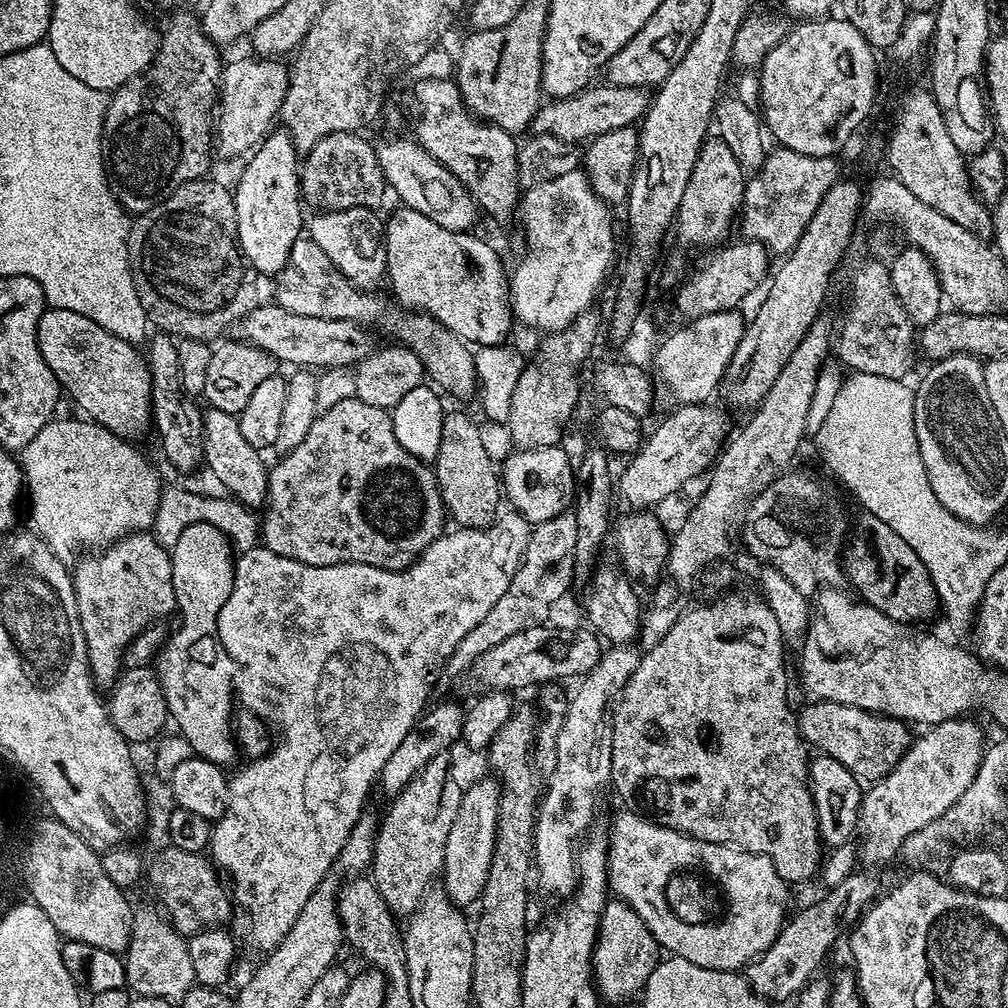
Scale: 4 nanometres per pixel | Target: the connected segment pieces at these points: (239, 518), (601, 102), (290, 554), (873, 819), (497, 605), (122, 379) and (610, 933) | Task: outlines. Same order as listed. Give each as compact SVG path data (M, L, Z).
M176 486L165 487L159 500L157 513L155 514L152 533L161 545L167 548L175 546L186 526L194 524L210 524L218 526L227 534L235 549L246 552L248 549L257 547L260 540L260 522L257 515L248 509L240 501L225 496L206 496L186 488Z
M605 83L605 88L589 86L583 92L573 96L562 96L541 103L530 125L531 131L538 135L552 135L564 141L568 146L575 145L575 140L587 142L594 136L601 136L610 130L631 128L644 116L650 103L647 88L631 88L621 84Z
M355 398L343 400L334 406L323 409L317 415L314 426L306 430L306 438L294 446L294 450L283 453L281 460L271 465L268 474L268 499L262 514L263 547L274 550L274 554L282 554L282 558L294 558L294 562L306 562L310 566L330 566L331 564L365 564L375 568L385 568L401 572L416 561L439 536L446 531L446 511L443 496L436 481L436 473L425 461L410 454L395 437L392 417L385 409L378 406L366 406L366 402Z
M963 716L963 717L952 717L948 719L946 722L938 723L935 725L931 725L925 732L927 732L924 736L918 736L913 744L909 747L906 755L903 756L902 759L887 773L887 775L878 781L875 781L869 788L864 792L863 802L860 804L860 832L864 838L860 840L860 854L863 858L863 861L866 861L870 864L880 864L882 862L888 861L890 858L894 857L901 851L903 847L903 843L905 840L908 840L909 837L913 836L920 829L924 829L926 825L930 822L936 820L941 817L942 814L946 812L970 788L973 784L974 778L977 776L977 771L979 766L981 765L984 755L986 753L986 743L984 744L984 732L981 726L970 720L971 717Z
M572 510L559 512L554 518L550 518L546 522L533 527L528 539L528 545L524 551L524 557L520 559L520 565L506 590L506 594L502 594L502 598L498 598L498 602L494 602L494 607L490 609L490 614L486 614L486 618L482 618L482 622L478 622L478 626L474 626L474 630L470 630L470 634L466 634L466 638L462 638L462 642L458 642L454 654L450 654L450 658L443 666L443 679L452 680L455 676L463 677L471 664L479 656L486 654L486 650L490 650L490 646L498 646L498 642L506 642L506 638L510 638L510 634L518 634L518 630L530 630L549 619L547 616L551 614L552 607L567 594L568 587L574 584L574 548L576 545L577 523Z
M45 307L42 318L38 322L36 331L38 350L42 358L46 358L46 366L54 370L61 389L81 408L83 415L89 421L96 421L114 434L135 438L144 431L149 431L153 423L152 415L152 374L148 369L145 353L129 340L118 338L110 334L110 330L102 330L98 322L78 314L75 310L62 310L61 308Z
M609 899L604 906L604 913L600 916L596 949L592 951L592 975L599 995L605 1001L613 1000L616 1004L630 999L631 996L639 997L661 959L661 946L646 926L646 922L642 922L642 918L638 918L636 911L624 900Z

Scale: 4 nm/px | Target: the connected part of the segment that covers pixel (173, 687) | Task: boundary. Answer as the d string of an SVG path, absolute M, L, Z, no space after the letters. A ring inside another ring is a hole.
M215 635L183 644L176 640L163 649L159 657L158 675L168 703L171 723L177 724L179 735L184 736L197 757L219 766L227 766L238 748L234 743L234 673L236 663L230 658Z

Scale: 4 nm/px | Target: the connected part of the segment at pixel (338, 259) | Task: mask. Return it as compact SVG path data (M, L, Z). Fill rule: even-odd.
M354 208L344 211L317 211L317 216L307 221L307 235L322 250L322 254L326 254L326 258L330 258L335 266L352 284L357 288L372 290L375 284L385 279L388 264L387 250L385 248L385 221L380 220L380 212L370 208Z

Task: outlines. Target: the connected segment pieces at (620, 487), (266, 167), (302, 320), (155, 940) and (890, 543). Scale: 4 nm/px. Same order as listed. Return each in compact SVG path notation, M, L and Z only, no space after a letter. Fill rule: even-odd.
M715 403L684 404L674 408L674 412L668 415L652 432L645 437L638 451L628 460L630 461L621 476L616 480L616 492L618 498L633 511L651 509L652 505L660 503L668 496L677 492L692 478L704 473L715 463L723 449L724 443L729 437L730 420L727 414Z
M284 130L276 131L269 131L247 157L248 165L234 187L240 248L257 273L264 275L265 272L269 278L275 277L286 266L290 250L301 239L306 224L306 215L300 209L302 160L291 135Z
M275 302L261 303L233 325L233 335L266 350L281 363L288 362L296 368L350 368L365 360L373 352L374 343L363 323L348 319L310 318L294 314Z
M156 906L135 909L132 917L132 937L123 962L128 975L127 987L137 997L156 996L160 1000L176 1002L192 991L197 983L190 962L188 940L172 927L162 915L161 909Z
M865 515L862 534L852 542L844 554L844 572L847 581L856 588L863 603L874 606L896 623L911 624L932 617L940 608L935 584L916 550L910 547L888 524Z

